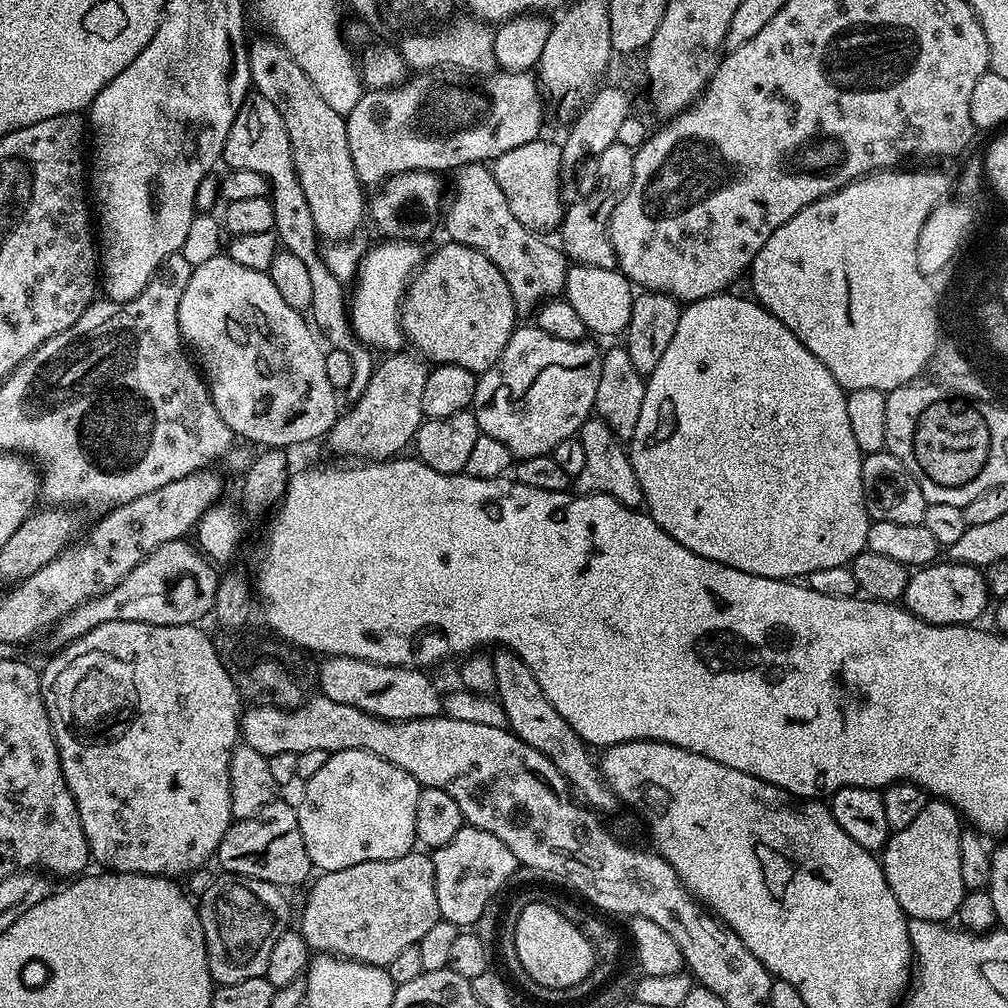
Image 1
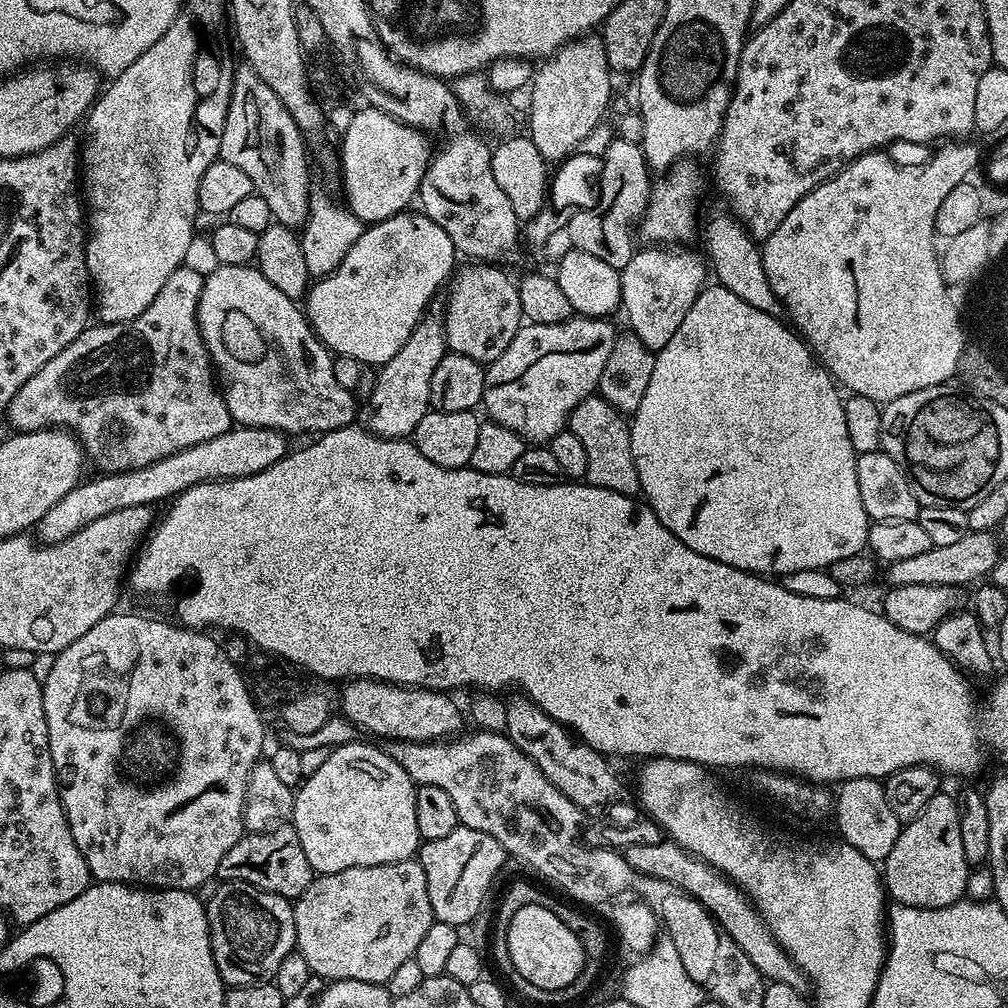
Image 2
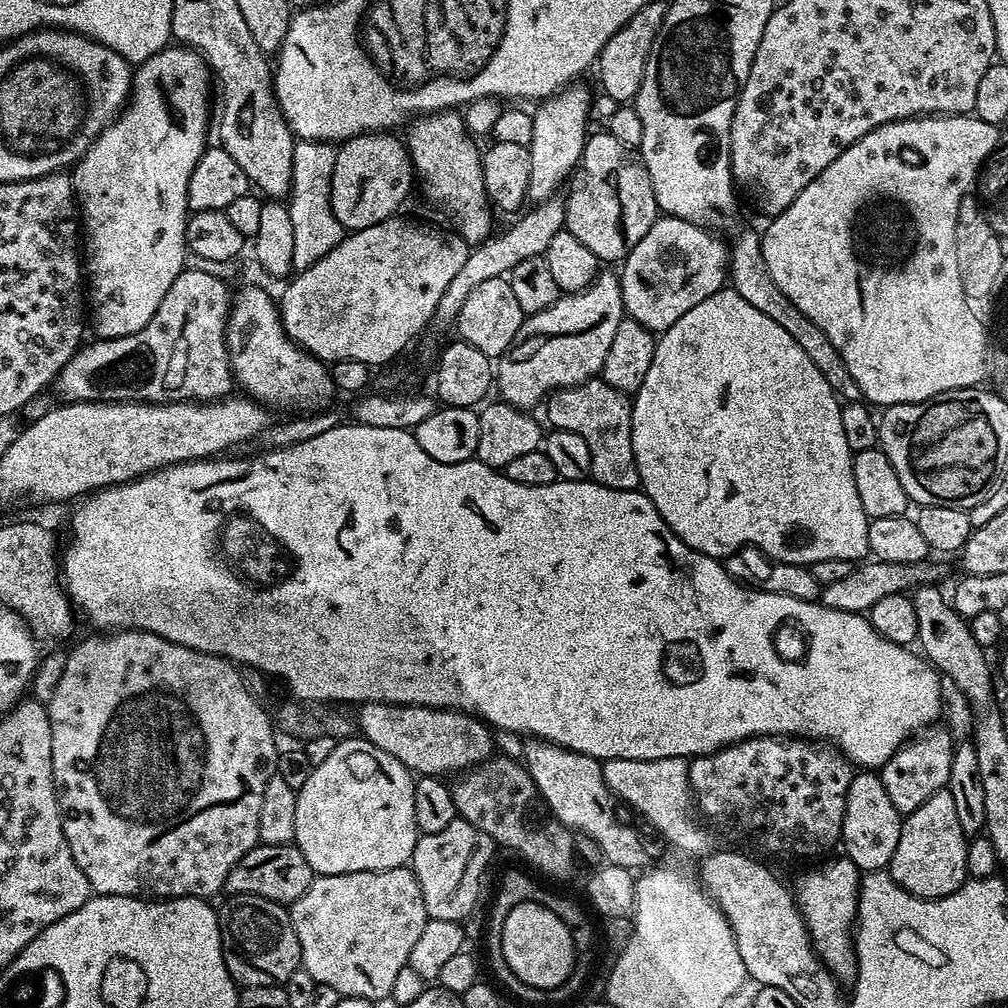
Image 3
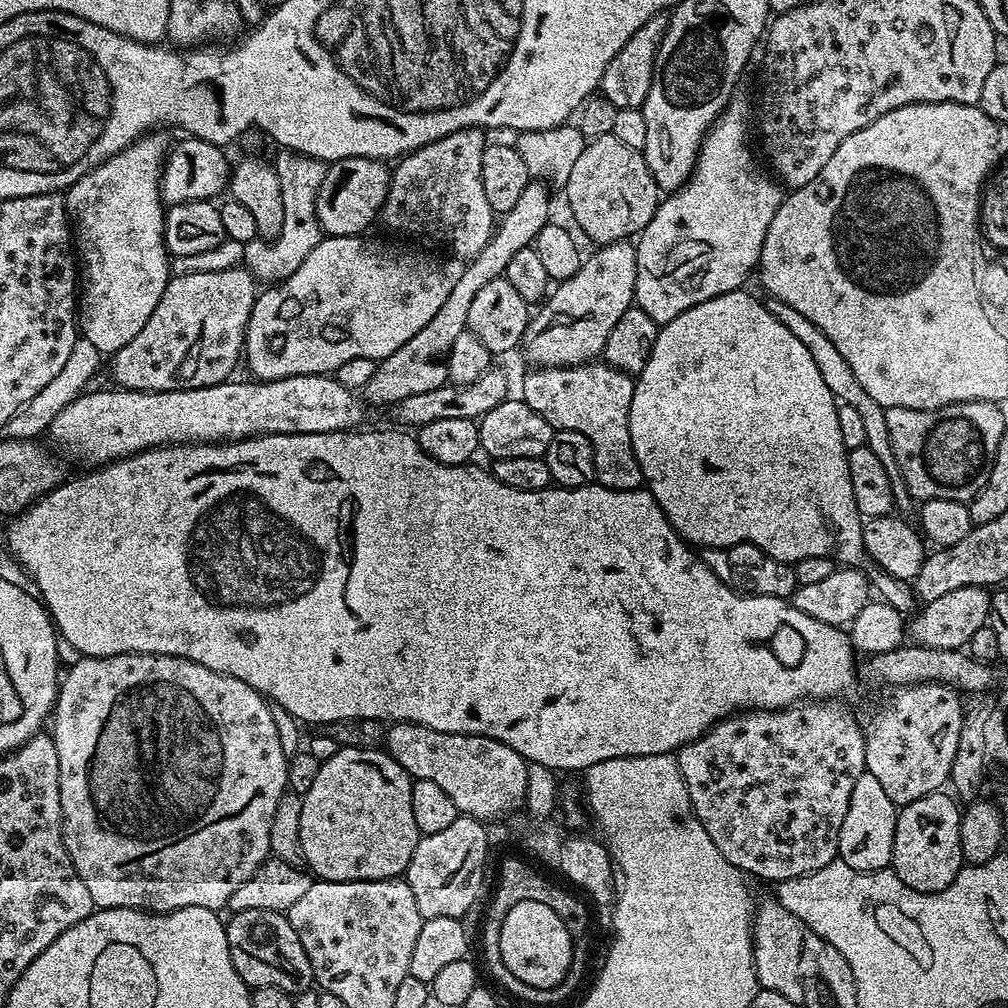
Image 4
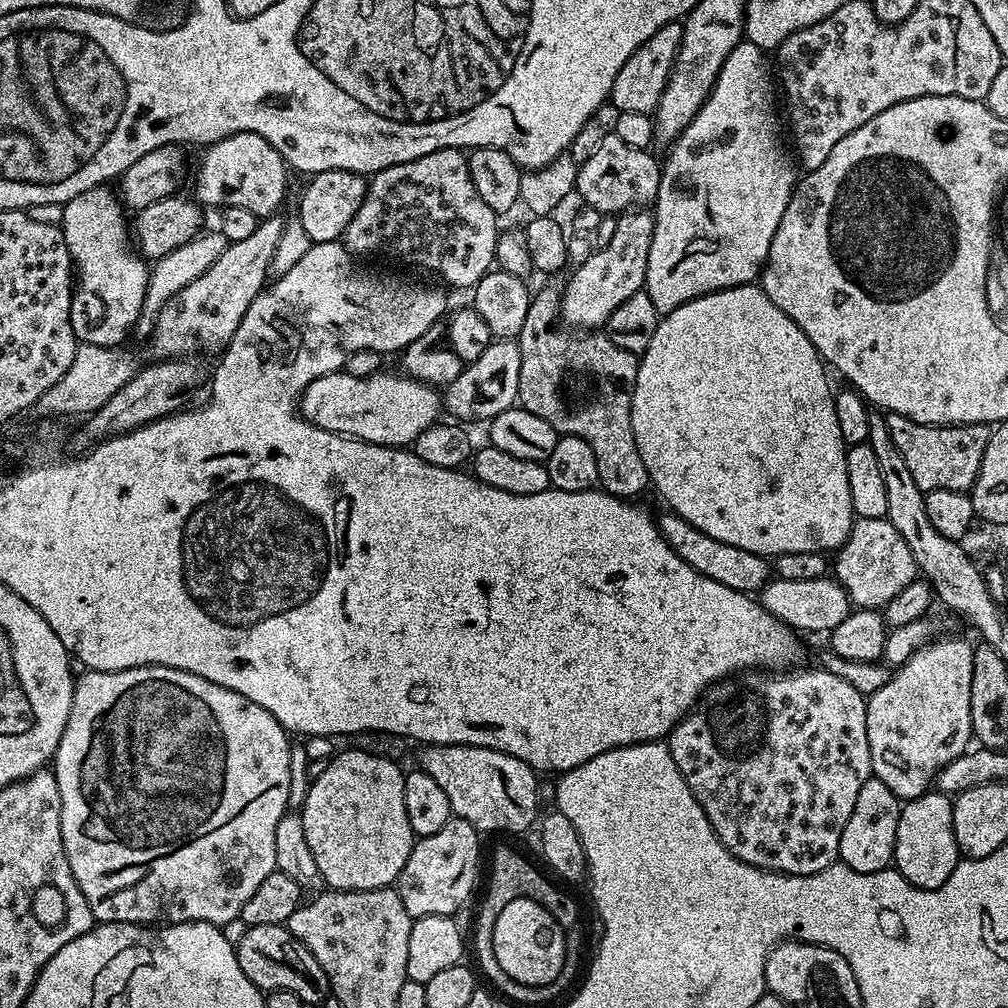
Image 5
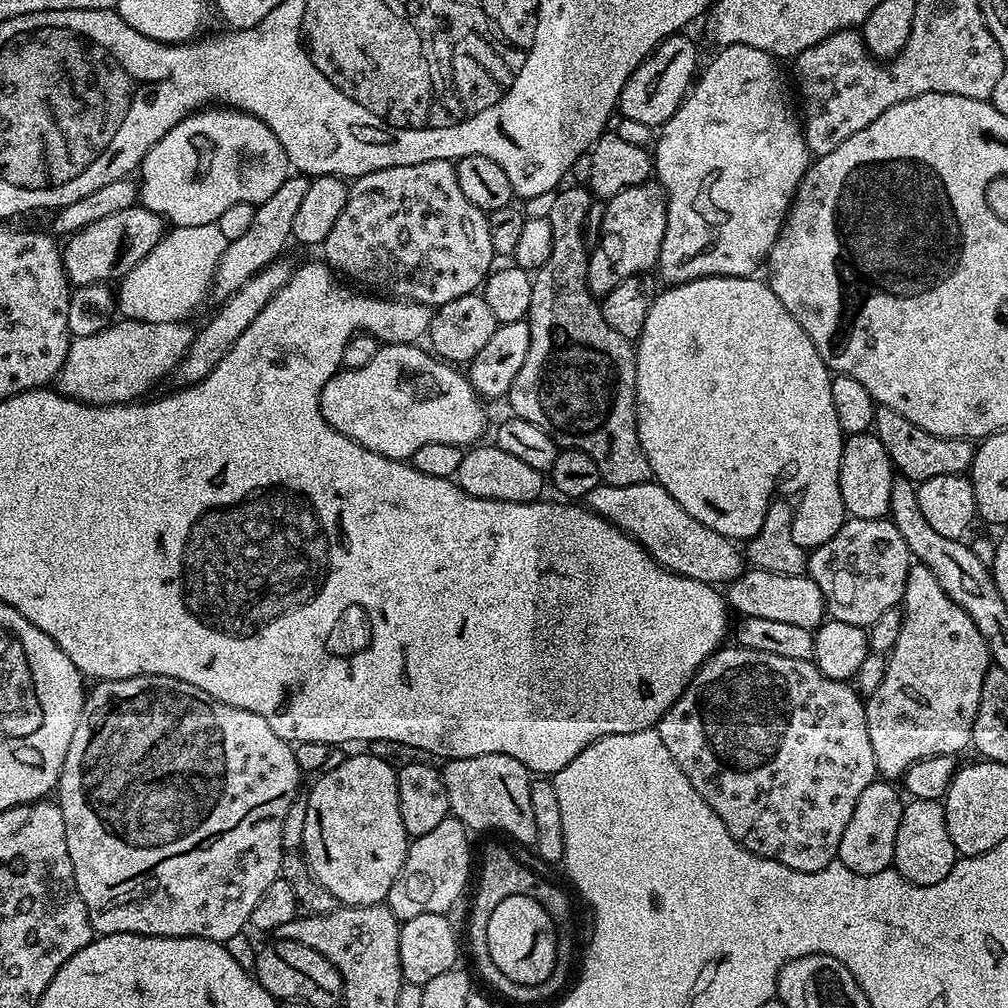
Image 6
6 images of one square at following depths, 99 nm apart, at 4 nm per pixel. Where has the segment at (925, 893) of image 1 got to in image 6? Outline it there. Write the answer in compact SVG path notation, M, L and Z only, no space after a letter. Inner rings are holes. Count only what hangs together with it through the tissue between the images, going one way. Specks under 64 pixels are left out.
M909 799L902 810L902 822L898 822L898 838L894 838L892 862L895 871L921 888L942 882L957 859L956 847L954 842L950 842L950 834L946 830L943 803L939 800Z

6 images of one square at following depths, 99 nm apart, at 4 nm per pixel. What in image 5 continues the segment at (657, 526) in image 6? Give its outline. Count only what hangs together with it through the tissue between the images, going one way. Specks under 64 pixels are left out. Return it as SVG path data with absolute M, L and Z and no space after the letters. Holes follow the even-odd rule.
M667 514L659 517L660 532L666 538L670 550L686 562L686 566L694 566L698 574L706 574L706 578L714 578L714 582L722 582L722 586L730 586L730 590L759 593L760 589L770 579L770 564L765 557L754 554L750 550L742 550L738 546L730 546L710 538L710 534L702 534L690 522L686 522L681 516Z

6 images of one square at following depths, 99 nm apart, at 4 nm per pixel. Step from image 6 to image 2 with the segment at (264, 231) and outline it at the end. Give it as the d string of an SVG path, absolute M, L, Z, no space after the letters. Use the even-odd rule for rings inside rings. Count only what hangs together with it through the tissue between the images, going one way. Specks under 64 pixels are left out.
M178 267L174 270L174 274L170 274L170 278L166 278L166 286L158 290L158 298L154 298L154 302L150 302L150 306L146 306L146 310L142 310L138 318L127 320L125 324L100 322L97 323L97 328L95 326L85 328L82 334L78 334L78 338L74 338L74 342L70 342L70 346L66 346L66 350L62 350L62 354L54 354L54 358L50 358L50 362L46 362L46 366L42 366L42 370L38 370L38 374L34 374L34 378L30 378L22 386L22 390L18 390L18 394L14 394L6 413L6 419L13 424L13 429L22 432L38 432L41 428L67 430L80 441L85 457L91 463L93 460L100 467L97 469L104 474L129 472L132 468L153 464L170 454L181 452L184 448L198 446L198 442L210 442L210 438L218 438L218 434L230 430L234 426L234 421L224 401L223 391L218 387L212 357L208 355L208 348L204 345L204 339L196 321L198 298L202 294L203 285L204 277L198 274L198 270Z

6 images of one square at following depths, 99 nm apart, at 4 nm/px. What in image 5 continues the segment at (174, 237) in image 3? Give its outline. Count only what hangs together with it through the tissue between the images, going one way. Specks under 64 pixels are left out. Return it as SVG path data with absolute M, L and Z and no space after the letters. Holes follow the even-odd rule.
M108 186L91 188L78 194L78 198L70 198L62 205L64 217L59 217L58 223L64 232L66 246L70 250L74 265L70 326L74 326L74 334L79 343L115 348L127 341L124 339L127 338L128 331L135 326L136 319L144 312L150 268L144 257L134 251L134 244L130 239L130 220L129 217L128 220L124 217L125 205L119 195L110 189Z

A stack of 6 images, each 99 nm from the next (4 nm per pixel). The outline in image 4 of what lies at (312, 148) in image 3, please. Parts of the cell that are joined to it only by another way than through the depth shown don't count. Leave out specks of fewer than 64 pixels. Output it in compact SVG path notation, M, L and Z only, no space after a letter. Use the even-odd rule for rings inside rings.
M281 149L278 154L276 160L274 159L273 168L278 174L282 193L282 211L285 213L285 217L282 218L282 229L273 241L257 238L244 244L243 250L243 265L262 284L280 283L291 276L291 274L294 274L298 270L298 267L301 266L303 259L310 254L311 250L314 250L314 246L324 236L316 216L316 196L318 190L321 188L322 178L325 177L327 165L323 161L312 159L300 153L291 152L288 149Z

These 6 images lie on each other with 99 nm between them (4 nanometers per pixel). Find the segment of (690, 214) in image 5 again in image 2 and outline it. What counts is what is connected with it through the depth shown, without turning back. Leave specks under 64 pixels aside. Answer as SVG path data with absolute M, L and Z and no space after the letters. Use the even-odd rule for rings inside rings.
M644 246L641 252L633 251L630 262L620 269L620 302L628 315L627 327L650 349L658 350L674 338L674 330L682 326L682 318L706 287L705 261L699 251L688 251L692 250L684 246Z

